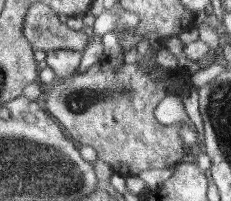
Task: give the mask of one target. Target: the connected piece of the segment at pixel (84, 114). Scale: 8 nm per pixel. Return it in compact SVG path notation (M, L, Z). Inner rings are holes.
M102 59L83 74L56 79L46 93L46 107L71 139L79 145L92 146L98 158L110 164L114 172L131 177L151 169L162 170L169 165L177 166L185 157L188 144L181 138L180 125L165 126L158 121L154 112L165 97L176 93L184 94L186 85L191 86L192 83L190 75L180 67L167 69L157 64L142 68L136 63L123 63L114 69Z

